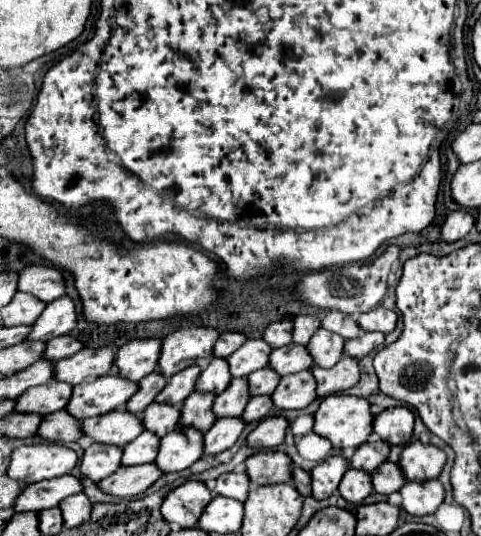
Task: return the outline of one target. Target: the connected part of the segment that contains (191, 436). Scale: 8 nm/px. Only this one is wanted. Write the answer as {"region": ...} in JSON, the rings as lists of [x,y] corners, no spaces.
{"region":[[[177,425],[177,431],[165,435],[159,443],[159,455],[153,461],[161,473],[175,473],[191,467],[203,457],[203,435],[191,427]]]}

